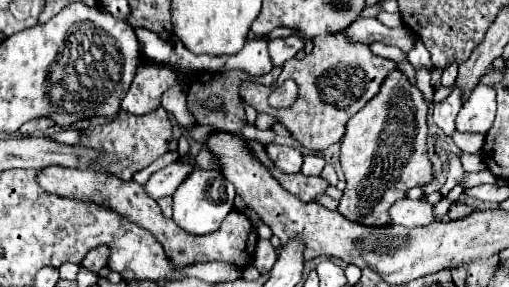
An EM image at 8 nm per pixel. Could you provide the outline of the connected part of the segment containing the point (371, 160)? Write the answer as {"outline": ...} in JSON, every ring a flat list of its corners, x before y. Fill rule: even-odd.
{"outline":[[397,71,381,93,361,113,355,113,347,123,347,133,341,141,341,169,345,173,345,191,337,211,359,225,383,227,391,225,389,207,403,199,409,189,423,187,435,179,427,155,427,103,421,91]]}

